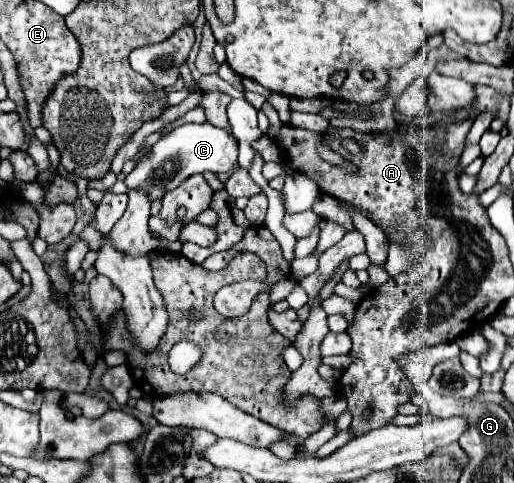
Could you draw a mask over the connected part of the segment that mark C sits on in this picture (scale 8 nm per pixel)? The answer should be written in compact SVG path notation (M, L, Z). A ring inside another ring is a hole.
M209 122L204 124L185 124L169 134L165 134L159 142L151 146L151 150L145 154L145 158L133 168L131 174L125 176L125 186L129 190L143 190L151 202L165 196L165 192L175 190L183 180L187 180L193 174L203 172L227 172L233 164L237 164L237 140L217 128L211 128ZM159 170L167 170L167 180L159 178Z

